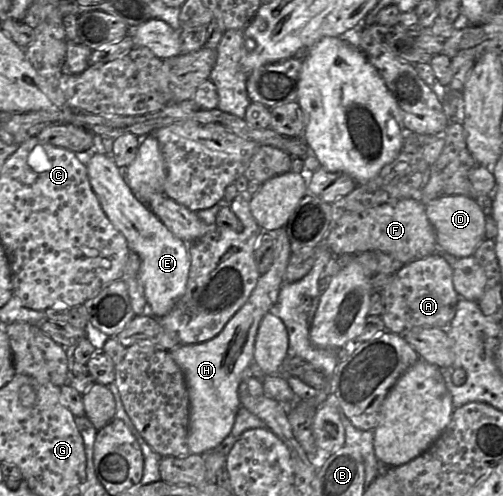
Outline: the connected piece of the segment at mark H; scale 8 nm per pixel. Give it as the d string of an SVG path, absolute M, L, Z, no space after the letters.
M284 227L277 229L274 260L270 269L260 275L247 302L230 318L223 329L212 339L179 345L170 355L184 374L189 396L189 426L187 444L192 454L204 454L216 448L231 432L237 411L241 407L239 384L243 372L254 362L254 345L259 324L276 302L282 278L292 252Z

